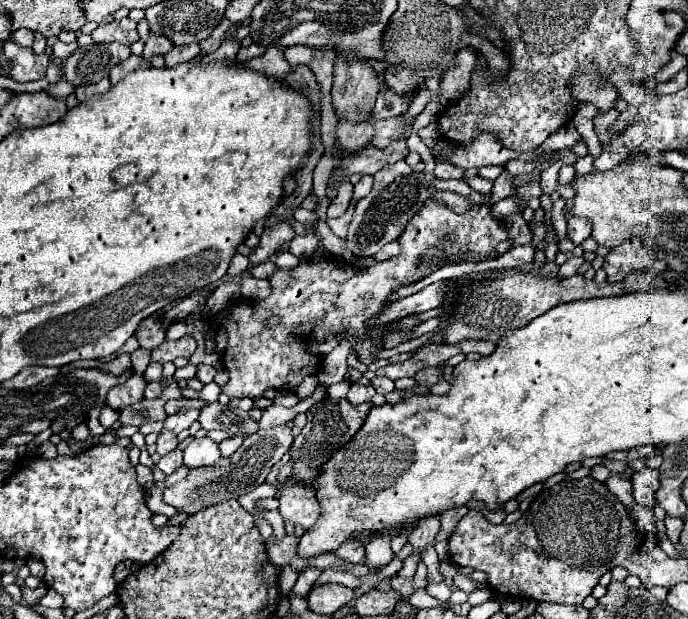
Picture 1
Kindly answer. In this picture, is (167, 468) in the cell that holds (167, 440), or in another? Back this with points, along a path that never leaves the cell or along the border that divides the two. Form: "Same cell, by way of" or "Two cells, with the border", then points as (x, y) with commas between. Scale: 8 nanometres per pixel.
Two cells, with the border (162, 457), (168, 454), (168, 452), (172, 452), (172, 450), (175, 450), (178, 447)

